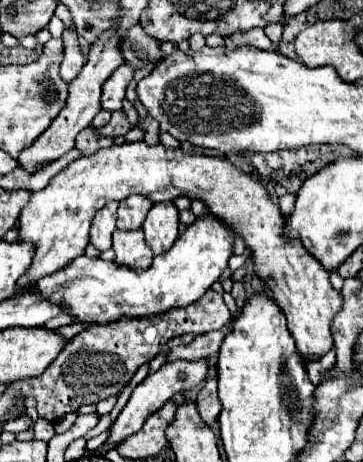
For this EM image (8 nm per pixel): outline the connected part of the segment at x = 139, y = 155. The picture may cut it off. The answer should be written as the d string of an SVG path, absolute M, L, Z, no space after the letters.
M145 141L113 145L93 155L79 157L57 173L43 191L31 193L27 207L21 211L19 237L35 245L33 265L23 277L23 285L33 285L39 277L53 273L85 253L89 243L89 227L95 213L107 201L123 201L129 195L149 197L153 203L169 203L177 197L199 199L221 219L235 235L245 241L251 255L255 275L267 285L271 297L287 317L297 349L307 355L325 355L333 347L331 321L341 311L343 299L329 283L329 271L315 261L299 239L287 239L285 217L273 203L267 189L249 173L243 173L231 161L203 153L185 153L163 145L147 145Z

